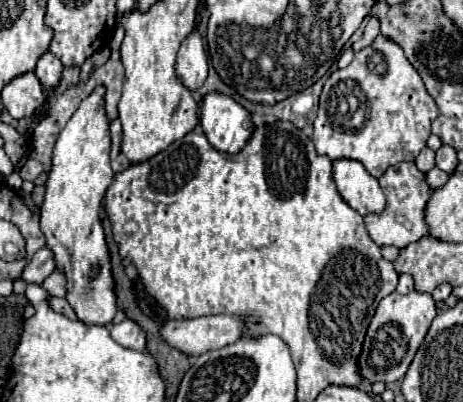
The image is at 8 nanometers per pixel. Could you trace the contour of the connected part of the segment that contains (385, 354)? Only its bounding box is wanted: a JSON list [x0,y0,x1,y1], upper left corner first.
[357,291,437,385]

